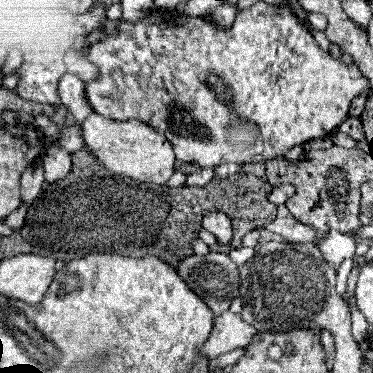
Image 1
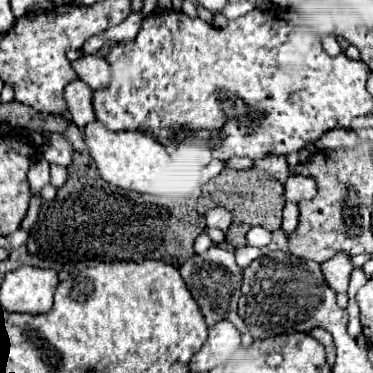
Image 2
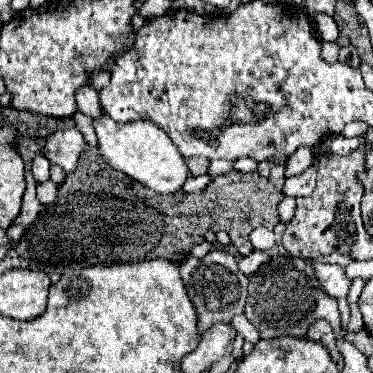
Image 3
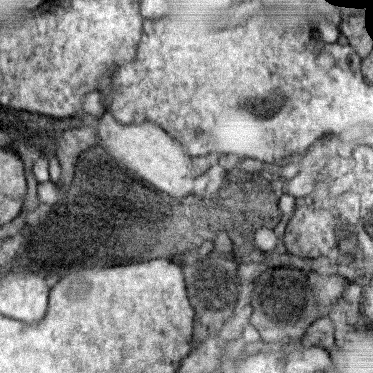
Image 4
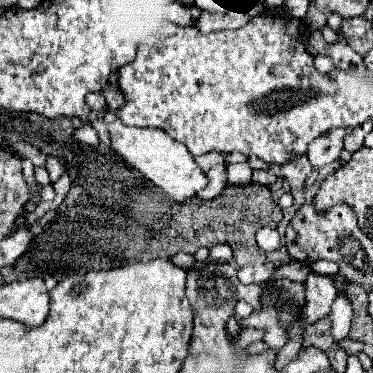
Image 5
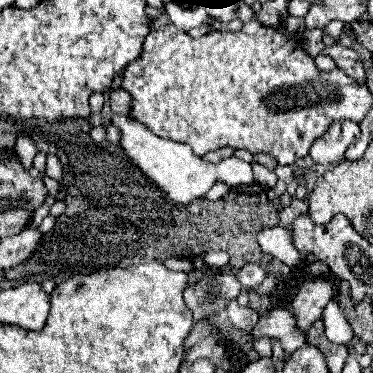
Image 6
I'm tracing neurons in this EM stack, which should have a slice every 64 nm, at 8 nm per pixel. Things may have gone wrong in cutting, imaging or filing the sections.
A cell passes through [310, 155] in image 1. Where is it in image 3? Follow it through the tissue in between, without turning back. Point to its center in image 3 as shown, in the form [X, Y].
[329, 222]

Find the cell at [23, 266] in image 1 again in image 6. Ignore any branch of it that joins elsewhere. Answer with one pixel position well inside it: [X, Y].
[27, 306]

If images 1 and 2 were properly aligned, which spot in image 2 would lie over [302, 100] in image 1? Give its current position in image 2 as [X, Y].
[312, 93]

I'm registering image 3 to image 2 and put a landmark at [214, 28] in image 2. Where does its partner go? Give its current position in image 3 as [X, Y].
[216, 19]

